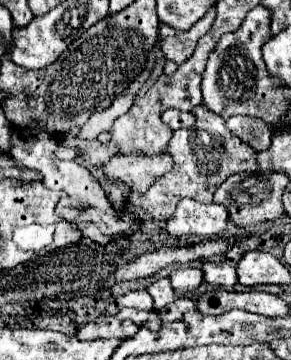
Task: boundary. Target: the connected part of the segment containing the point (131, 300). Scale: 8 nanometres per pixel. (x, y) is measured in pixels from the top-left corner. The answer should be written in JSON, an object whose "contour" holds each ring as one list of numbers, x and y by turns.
{"contour":[[142,289,142,291,130,291,130,293,122,295,122,297,116,297,114,303,120,309,122,307,134,307,134,309,144,309,144,311,152,309,152,297,148,295,146,289]]}

